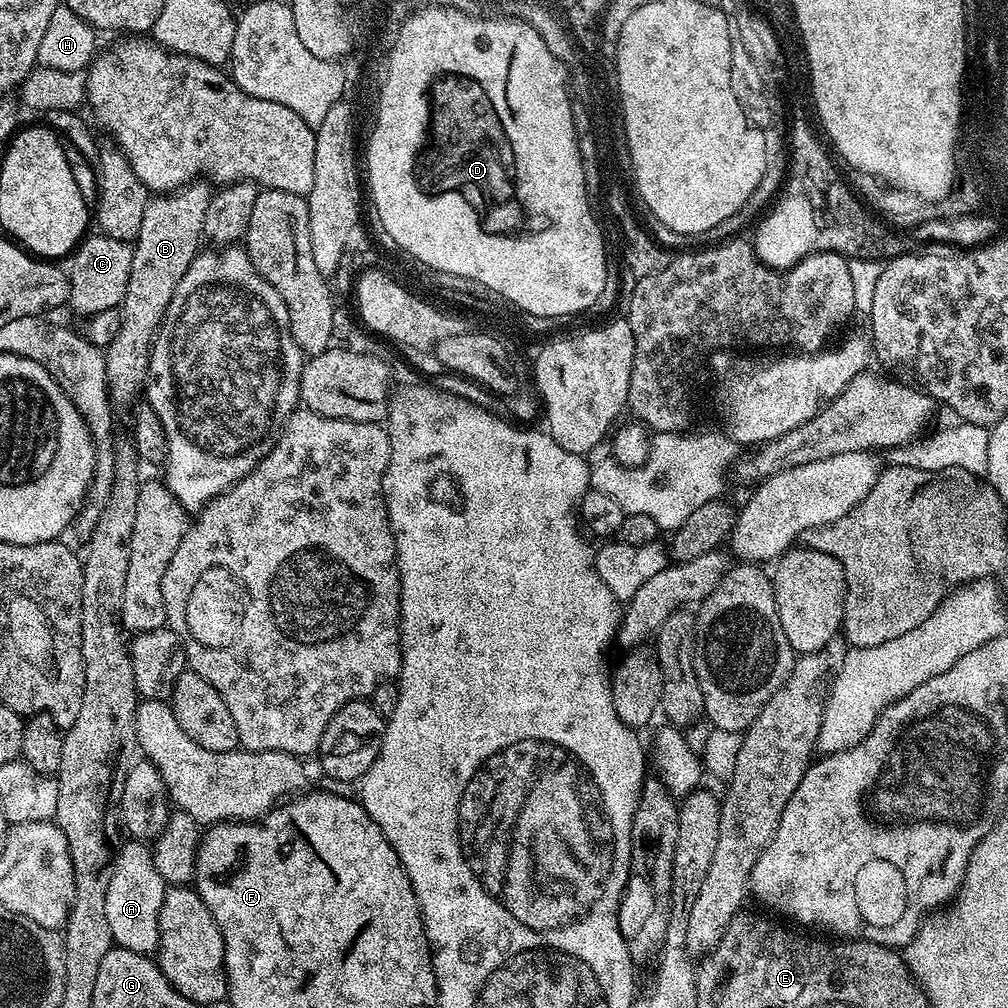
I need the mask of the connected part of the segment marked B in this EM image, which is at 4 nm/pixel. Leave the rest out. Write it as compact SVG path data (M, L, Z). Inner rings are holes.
M193 182L175 192L153 195L148 201L132 250L130 282L126 286L124 302L119 307L122 326L114 337L114 342L110 342L104 352L108 397L113 405L135 405L145 391L148 382L148 355L152 353L152 342L156 338L156 331L160 329L160 323L164 321L170 298L174 298L174 290L178 290L178 282L182 282L182 274L186 274L190 262L194 262L194 258L201 251L200 242L205 239L203 223L213 193L207 183Z

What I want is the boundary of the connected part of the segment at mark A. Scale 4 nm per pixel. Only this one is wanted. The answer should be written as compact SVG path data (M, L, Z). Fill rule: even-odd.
M136 838L129 841L129 844L121 843L114 856L110 886L106 890L106 922L110 922L110 934L119 947L152 954L157 951L160 942L160 907L164 901L166 885L158 870L154 870L151 847Z

